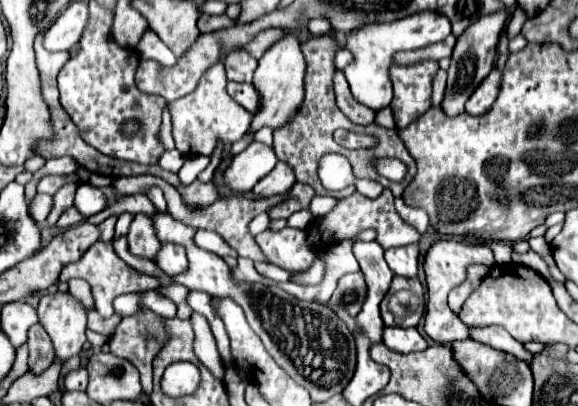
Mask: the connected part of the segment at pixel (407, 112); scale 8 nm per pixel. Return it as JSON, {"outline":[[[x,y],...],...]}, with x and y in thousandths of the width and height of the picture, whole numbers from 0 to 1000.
{"outline":[[[749,145],[715,160],[676,160],[673,185],[680,204],[676,273],[687,313],[704,313],[721,283],[732,283],[746,264],[746,200],[760,170]]]}

